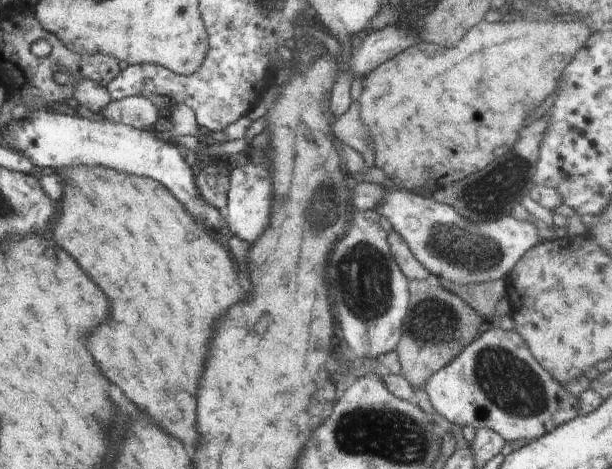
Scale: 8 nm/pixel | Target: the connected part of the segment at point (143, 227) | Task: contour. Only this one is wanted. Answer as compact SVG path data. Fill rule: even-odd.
M65 166L56 174L61 178L61 215L50 237L63 246L83 272L109 296L111 322L99 326L89 336L89 350L103 374L119 386L169 436L187 446L197 446L197 388L203 374L215 322L231 306L245 298L237 282L229 252L210 231L197 222L163 184L149 177L137 178L103 166ZM119 232L145 232L139 236Z

